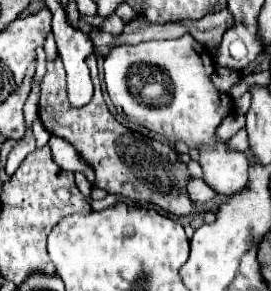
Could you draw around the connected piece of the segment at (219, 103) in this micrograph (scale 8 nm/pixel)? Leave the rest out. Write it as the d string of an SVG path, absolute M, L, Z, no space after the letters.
M182 35L178 39L166 39L166 41L144 41L140 45L118 45L112 49L112 53L104 61L106 71L106 89L110 95L112 105L116 111L126 117L130 123L138 123L162 137L166 137L170 143L184 141L188 147L194 147L200 151L200 167L204 171L204 181L210 189L214 189L218 195L228 195L246 185L248 177L248 157L240 151L230 151L224 141L218 141L216 129L234 111L234 103L228 93L222 93L212 83L212 71L214 61L204 45L194 41L190 35Z

